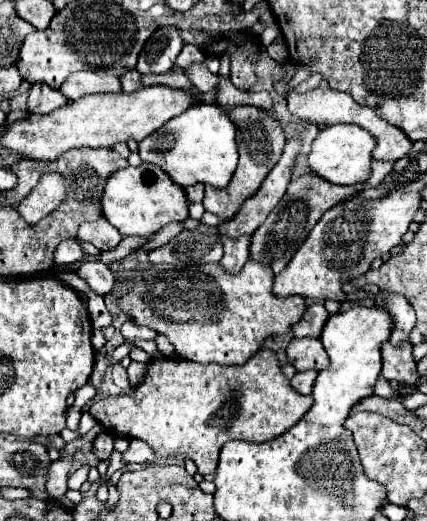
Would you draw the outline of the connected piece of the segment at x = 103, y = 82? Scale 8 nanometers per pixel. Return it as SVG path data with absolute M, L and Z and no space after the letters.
M79 71L73 73L61 85L61 93L71 101L89 93L121 93L121 81L115 75L97 75L89 71Z

